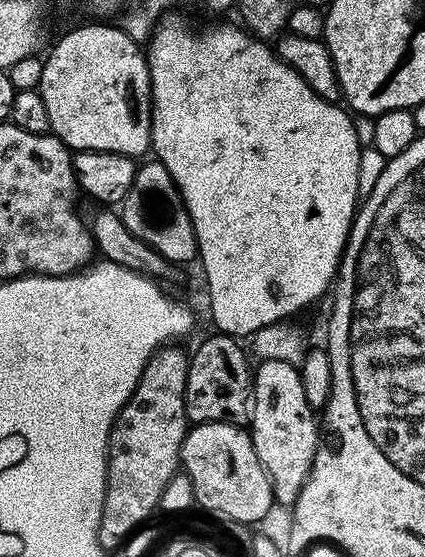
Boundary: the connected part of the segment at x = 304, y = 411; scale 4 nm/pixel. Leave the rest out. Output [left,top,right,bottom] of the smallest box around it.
[249,360,321,507]

